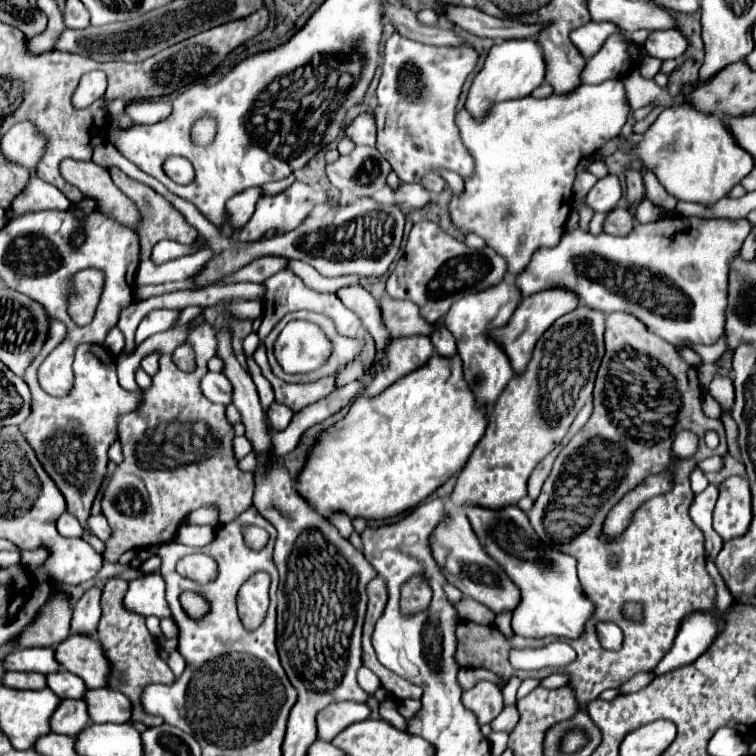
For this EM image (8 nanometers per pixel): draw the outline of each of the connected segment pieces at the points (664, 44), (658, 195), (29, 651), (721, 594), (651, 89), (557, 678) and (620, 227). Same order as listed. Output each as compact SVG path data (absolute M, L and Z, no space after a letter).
M659 30L659 32L651 32L651 36L645 42L645 50L649 56L659 58L659 60L677 60L683 56L683 52L687 50L689 42L685 38L683 32L679 30Z
M645 172L643 180L645 180L645 186L647 186L647 198L651 198L655 204L669 208L669 210L671 210L671 206L677 206L679 200L673 198L671 194L667 194L667 190L659 184L659 180L653 172Z
M55 646L47 648L21 648L9 658L5 658L3 666L7 670L25 670L25 672L41 672L53 674L59 672L59 662L55 660Z
M707 566L707 572L713 576L715 584L717 584L717 610L719 614L725 614L725 610L733 604L733 596L727 592L727 586L723 584L719 572L717 572L717 566Z
M631 70L631 74L625 74L623 84L627 90L629 104L635 110L649 102L655 102L655 106L673 106L675 104L675 100L667 94L665 88L659 88L653 80L641 78L639 70Z
M551 674L549 678L545 678L543 682L541 682L541 686L545 686L545 688L561 688L561 686L565 686L565 684L569 684L569 674Z
M615 208L605 218L605 232L607 234L623 236L623 234L629 234L631 228L635 228L635 218L633 218L633 212L627 208Z

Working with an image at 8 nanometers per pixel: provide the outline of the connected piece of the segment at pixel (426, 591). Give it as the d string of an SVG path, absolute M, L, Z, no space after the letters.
M423 575L407 580L401 588L400 607L402 613L409 615L429 606L432 591Z

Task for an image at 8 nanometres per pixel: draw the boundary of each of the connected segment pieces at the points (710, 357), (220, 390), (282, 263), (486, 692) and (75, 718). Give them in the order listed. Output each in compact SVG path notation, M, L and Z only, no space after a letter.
M723 334L715 345L690 344L689 348L701 356L704 364L715 363L726 351L726 336Z
M207 372L201 380L201 390L215 404L231 404L231 382L223 372Z
M263 256L255 258L255 262L243 266L243 270L237 270L235 274L227 274L221 278L217 284L233 284L233 282L265 282L279 270L283 270L289 264L287 258L277 258L277 256Z
M483 680L463 694L463 704L477 714L481 724L489 724L503 710L503 696L495 684Z
M63 700L51 718L51 728L57 734L77 736L91 724L85 700Z

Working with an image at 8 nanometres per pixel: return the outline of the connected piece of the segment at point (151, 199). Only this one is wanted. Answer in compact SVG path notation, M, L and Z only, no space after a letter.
M113 168L113 172L115 174L112 175L112 180L115 183L115 186L119 188L126 196L131 198L139 211L141 212L142 220L137 226L137 230L134 232L139 236L139 244L141 244L141 260L147 260L151 256L151 250L153 250L153 246L159 242L159 240L165 240L165 238L169 238L169 240L177 240L177 242L181 242L181 244L191 244L191 242L195 242L195 238L199 236L199 232L183 218L183 214L179 212L179 210L175 210L163 196L159 196L155 190L151 190L149 186L135 182L135 180L131 180L125 172L121 172L119 168Z

